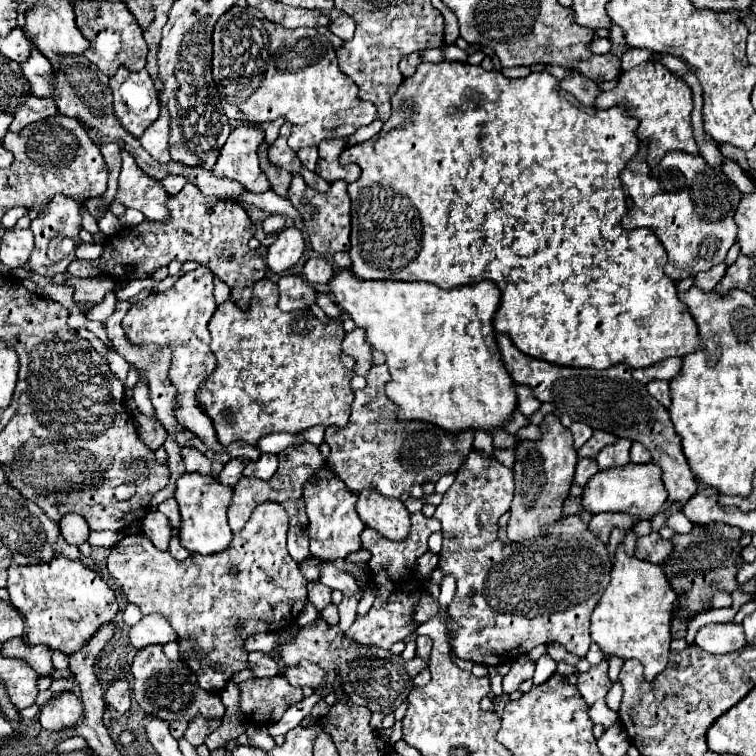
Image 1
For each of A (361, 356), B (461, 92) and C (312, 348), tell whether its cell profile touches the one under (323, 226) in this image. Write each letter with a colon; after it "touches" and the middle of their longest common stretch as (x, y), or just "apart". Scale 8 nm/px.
A: apart
B: touches (350, 215)
C: apart

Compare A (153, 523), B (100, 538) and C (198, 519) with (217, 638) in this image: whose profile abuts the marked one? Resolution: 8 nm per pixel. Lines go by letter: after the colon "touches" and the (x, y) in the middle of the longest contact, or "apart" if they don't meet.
A: touches (152, 542)
B: touches (119, 540)
C: touches (215, 552)

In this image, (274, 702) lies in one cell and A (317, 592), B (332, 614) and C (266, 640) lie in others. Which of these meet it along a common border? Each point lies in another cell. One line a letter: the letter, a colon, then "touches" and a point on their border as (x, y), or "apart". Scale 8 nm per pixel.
A: apart
B: apart
C: apart

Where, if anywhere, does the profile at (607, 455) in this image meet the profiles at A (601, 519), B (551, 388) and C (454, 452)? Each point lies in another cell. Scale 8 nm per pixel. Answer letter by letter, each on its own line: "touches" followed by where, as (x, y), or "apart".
A: apart
B: touches (625, 437)
C: apart

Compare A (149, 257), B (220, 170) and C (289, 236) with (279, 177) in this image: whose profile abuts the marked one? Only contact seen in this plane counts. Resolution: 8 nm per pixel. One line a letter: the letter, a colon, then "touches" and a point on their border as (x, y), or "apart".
A: apart
B: touches (259, 165)
C: apart

